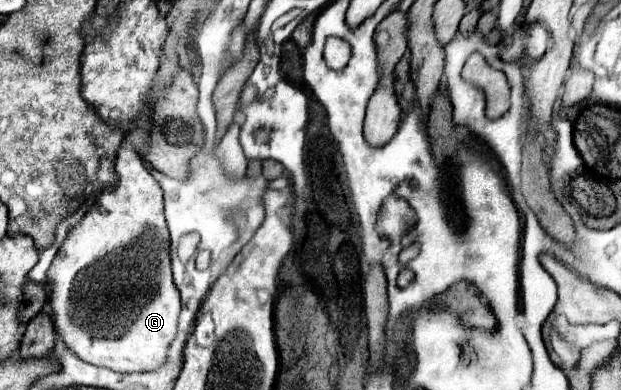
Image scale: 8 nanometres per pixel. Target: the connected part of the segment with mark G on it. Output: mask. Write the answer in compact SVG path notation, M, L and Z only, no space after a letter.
M153 95L143 113L135 119L135 127L127 133L121 149L117 151L119 187L105 189L91 211L71 229L61 245L51 269L51 295L55 331L63 337L65 345L77 353L83 361L107 367L119 373L143 373L155 371L167 363L169 345L177 335L177 321L181 311L181 297L173 283L171 257L169 257L169 231L163 215L163 191L161 185L149 175L141 155L139 143L147 143L151 135L151 109L157 95Z

